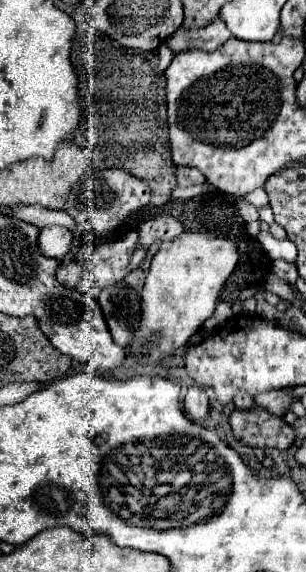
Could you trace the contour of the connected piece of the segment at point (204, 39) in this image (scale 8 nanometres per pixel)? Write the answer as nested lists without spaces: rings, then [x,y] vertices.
[[[213,19],[211,25],[199,27],[199,29],[185,29],[181,27],[175,31],[175,35],[167,37],[165,45],[173,51],[185,51],[185,49],[203,49],[203,51],[215,51],[231,37],[231,31],[227,25],[223,25],[223,19]]]

